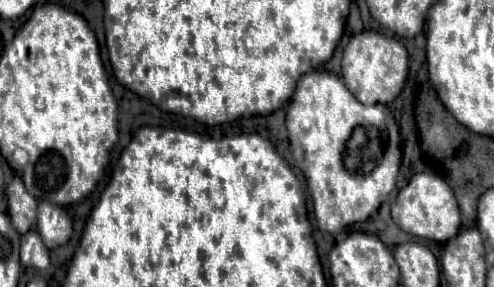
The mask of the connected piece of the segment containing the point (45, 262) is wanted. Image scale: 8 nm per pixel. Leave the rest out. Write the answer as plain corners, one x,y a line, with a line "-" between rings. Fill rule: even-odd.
33,228
21,236
21,264
25,268
49,268
49,250
45,248
39,232

